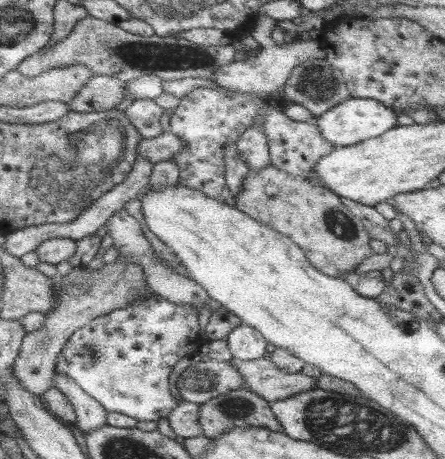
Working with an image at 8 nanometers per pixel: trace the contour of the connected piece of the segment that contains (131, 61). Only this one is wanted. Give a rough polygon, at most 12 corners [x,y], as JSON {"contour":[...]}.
{"contour":[[91,16],[16,70],[82,63],[125,83],[211,73],[236,59],[172,36],[142,37]]}

